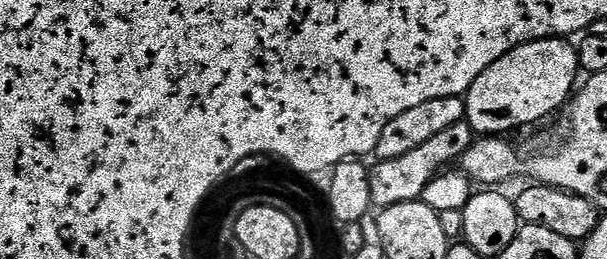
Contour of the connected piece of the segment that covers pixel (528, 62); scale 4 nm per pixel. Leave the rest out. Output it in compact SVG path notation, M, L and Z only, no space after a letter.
M568 38L536 39L530 43L520 43L515 49L508 51L495 65L487 65L479 77L471 85L471 89L465 92L465 118L471 124L474 132L481 137L501 137L505 131L513 131L516 127L525 127L528 123L537 123L540 119L548 117L552 111L557 111L570 102L575 88L578 86L579 57L577 48Z

